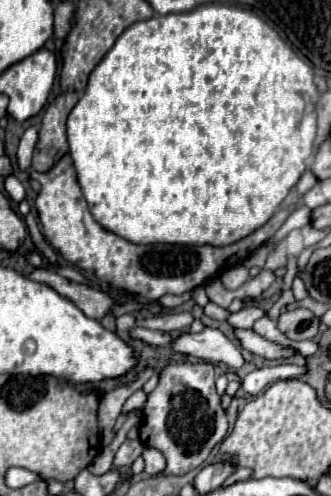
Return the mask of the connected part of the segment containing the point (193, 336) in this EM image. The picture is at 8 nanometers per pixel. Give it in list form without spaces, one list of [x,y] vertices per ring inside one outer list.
[[[204,327],[200,333],[180,333],[170,343],[170,349],[182,355],[192,355],[210,363],[226,363],[232,369],[244,365],[244,357],[236,345],[218,329]]]

